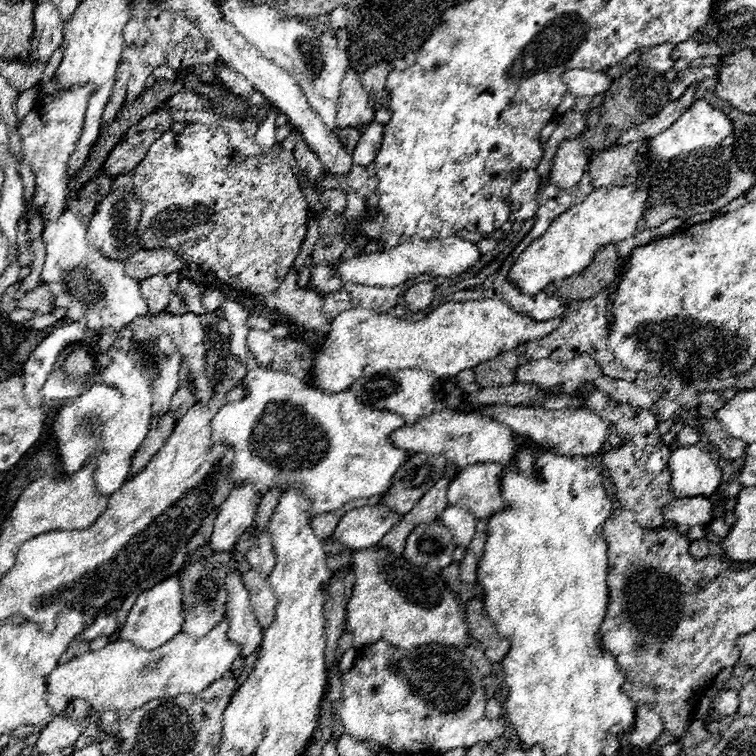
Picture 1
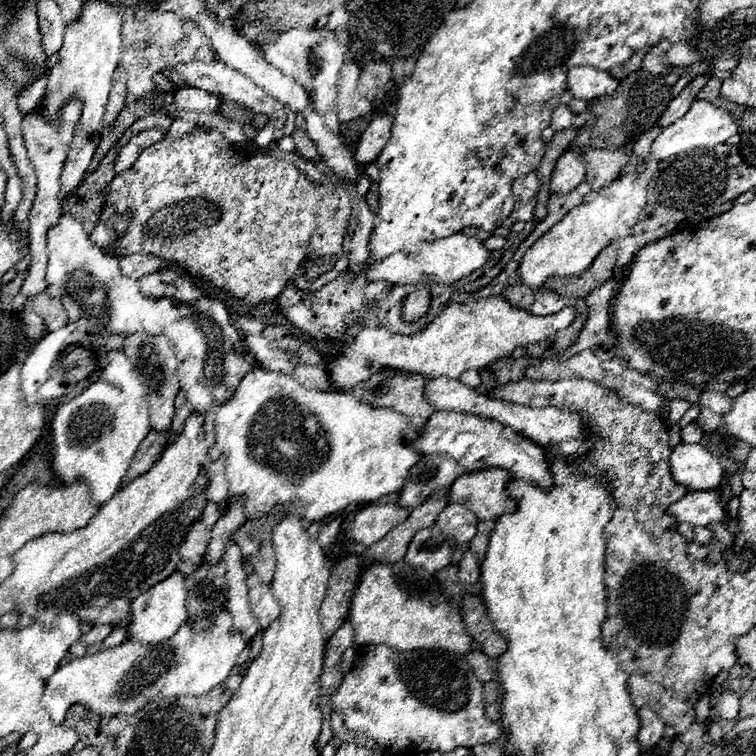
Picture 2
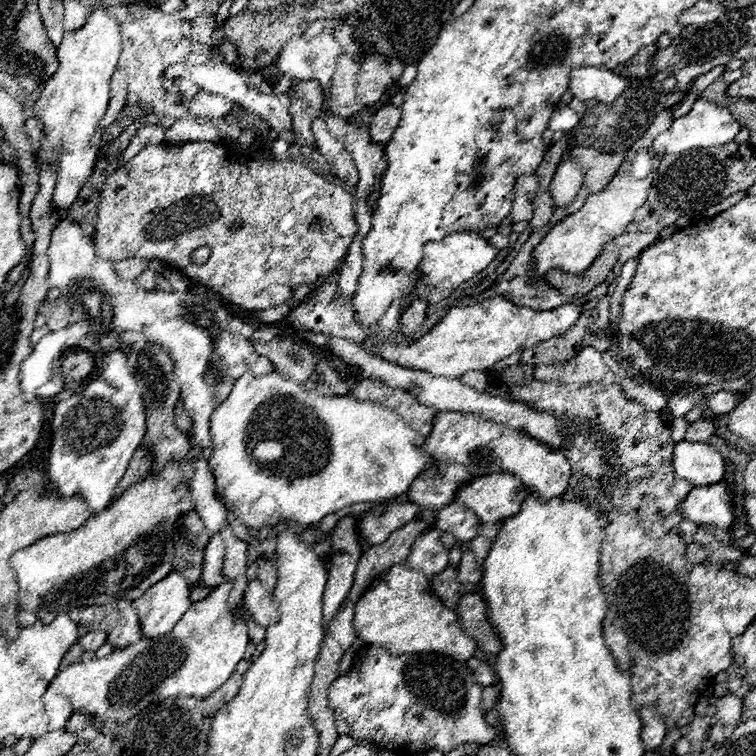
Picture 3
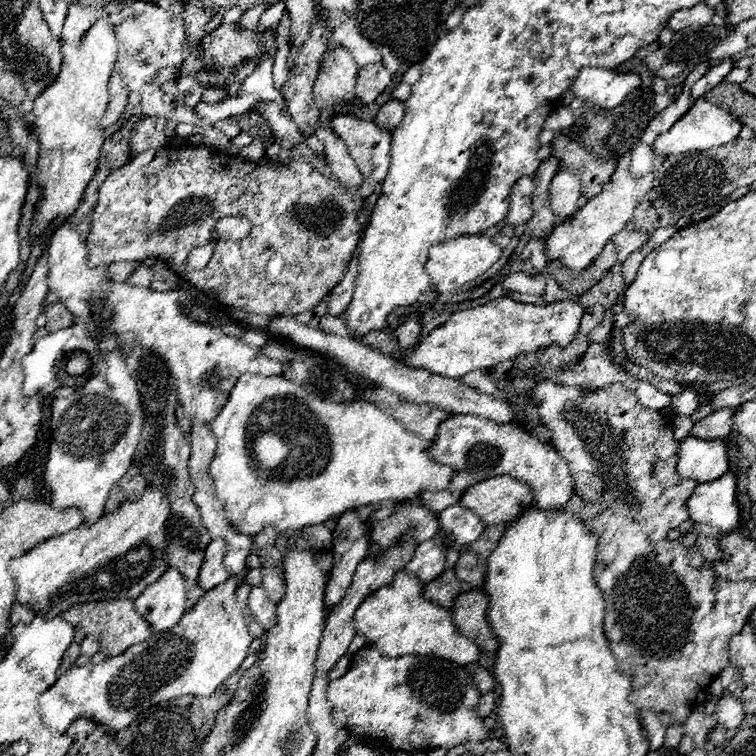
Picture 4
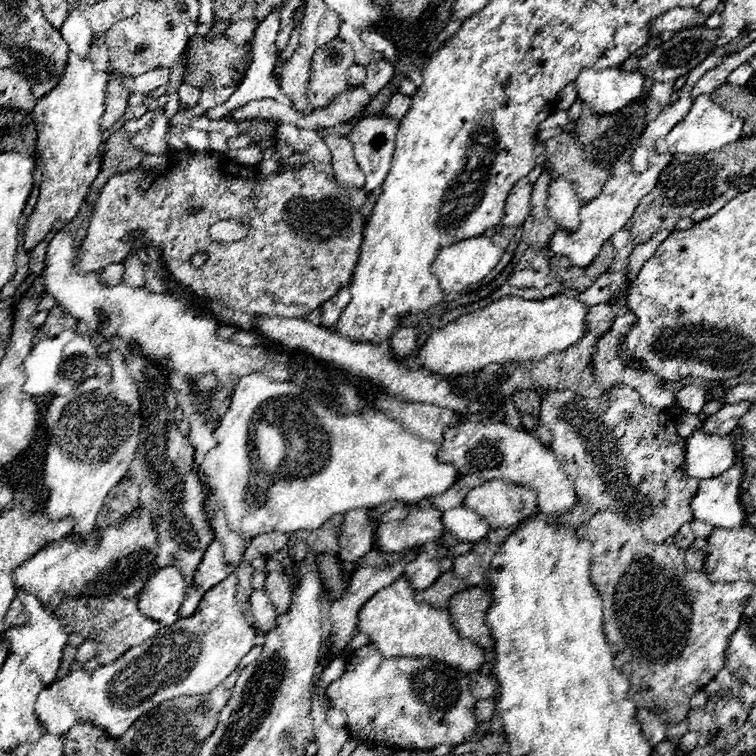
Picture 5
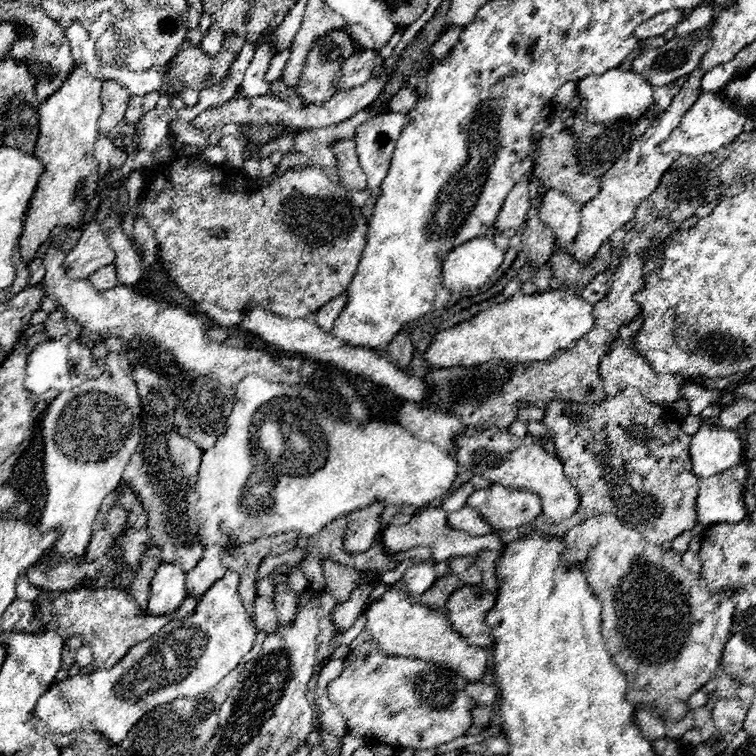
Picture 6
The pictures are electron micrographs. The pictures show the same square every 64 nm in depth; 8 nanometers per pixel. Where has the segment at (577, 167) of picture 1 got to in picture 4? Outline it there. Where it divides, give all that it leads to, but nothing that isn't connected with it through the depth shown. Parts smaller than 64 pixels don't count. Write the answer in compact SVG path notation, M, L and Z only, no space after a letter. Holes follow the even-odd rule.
M560 170L550 182L550 208L560 222L572 220L578 212L580 182L572 172Z

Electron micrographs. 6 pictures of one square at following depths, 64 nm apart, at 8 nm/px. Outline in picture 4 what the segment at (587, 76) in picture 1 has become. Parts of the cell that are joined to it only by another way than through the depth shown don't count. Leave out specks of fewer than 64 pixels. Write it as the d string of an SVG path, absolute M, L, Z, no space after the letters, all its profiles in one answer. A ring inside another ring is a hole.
M582 68L572 82L576 98L590 100L598 108L616 108L626 96L640 86L638 74L620 74L616 70Z

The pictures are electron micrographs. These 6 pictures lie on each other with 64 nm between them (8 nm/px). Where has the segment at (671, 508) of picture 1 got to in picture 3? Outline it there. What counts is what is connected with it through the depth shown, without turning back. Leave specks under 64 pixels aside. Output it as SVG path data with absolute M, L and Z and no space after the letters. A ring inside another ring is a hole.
M724 480L714 486L692 488L690 496L686 496L678 510L694 524L714 524L722 530L728 530L734 522L732 496Z

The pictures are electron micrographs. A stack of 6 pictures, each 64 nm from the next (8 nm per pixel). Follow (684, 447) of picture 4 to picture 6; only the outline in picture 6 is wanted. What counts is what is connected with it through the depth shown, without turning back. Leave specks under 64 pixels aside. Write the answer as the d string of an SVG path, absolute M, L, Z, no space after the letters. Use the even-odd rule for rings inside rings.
M714 418L702 420L690 442L692 470L698 478L714 476L742 462L742 442L736 430L718 430Z

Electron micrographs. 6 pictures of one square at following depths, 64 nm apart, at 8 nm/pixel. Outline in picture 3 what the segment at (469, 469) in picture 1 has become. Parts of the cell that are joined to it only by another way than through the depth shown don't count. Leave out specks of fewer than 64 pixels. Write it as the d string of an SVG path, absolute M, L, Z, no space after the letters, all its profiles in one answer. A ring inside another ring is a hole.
M500 472L462 486L454 502L470 508L482 522L500 522L518 514L526 496L528 490L524 490L524 484L518 478Z

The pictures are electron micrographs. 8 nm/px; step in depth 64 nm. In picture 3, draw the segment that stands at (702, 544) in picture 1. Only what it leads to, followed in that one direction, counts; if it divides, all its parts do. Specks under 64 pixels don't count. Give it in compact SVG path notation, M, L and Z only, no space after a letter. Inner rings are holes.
M691 543L687 546L686 557L692 564L701 564L707 558L707 551L697 543Z

